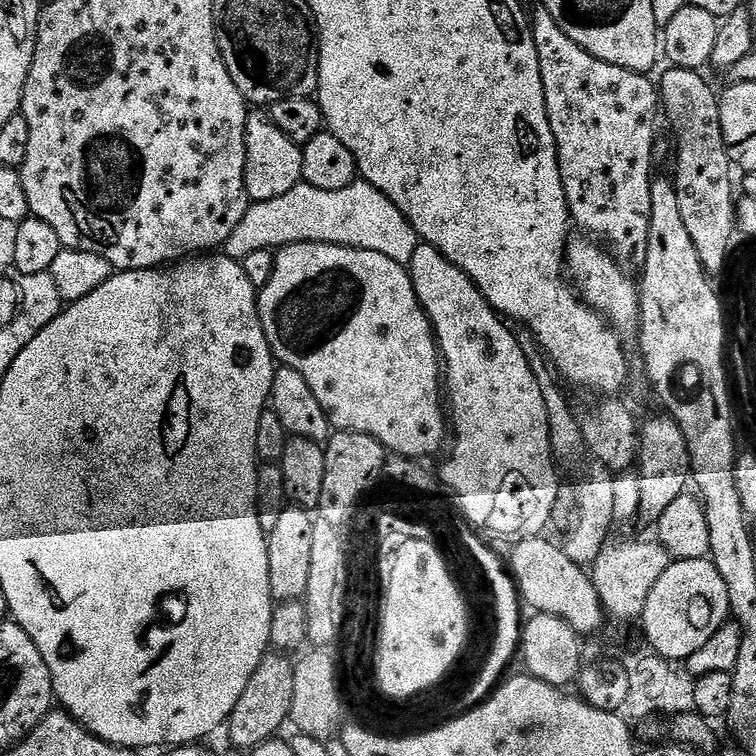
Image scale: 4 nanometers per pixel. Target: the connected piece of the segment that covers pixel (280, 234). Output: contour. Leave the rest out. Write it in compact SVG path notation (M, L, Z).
M301 182L294 186L294 190L282 194L282 198L249 203L246 218L238 222L234 234L230 234L224 243L222 252L231 260L243 262L246 254L254 254L254 250L279 250L288 244L302 242L374 250L406 266L414 258L414 250L422 241L402 210L398 210L398 206L394 206L394 202L390 202L390 198L386 198L386 194L374 186L357 182L342 190L318 190Z

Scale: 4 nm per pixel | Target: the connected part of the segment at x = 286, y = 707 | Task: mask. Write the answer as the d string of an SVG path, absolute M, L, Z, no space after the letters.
M269 654L262 658L250 682L246 682L246 690L242 690L238 706L234 706L232 715L228 717L226 733L234 747L245 750L257 748L259 744L273 739L283 724L289 723L291 703L294 700L294 672L295 663L287 655Z

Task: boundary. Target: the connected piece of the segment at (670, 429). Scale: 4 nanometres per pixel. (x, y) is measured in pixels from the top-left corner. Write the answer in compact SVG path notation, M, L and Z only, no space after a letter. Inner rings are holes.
M659 414L639 425L638 469L640 477L636 488L640 491L640 516L650 526L662 518L663 511L668 509L679 495L687 493L690 488L692 459L686 446L686 438L673 416Z

